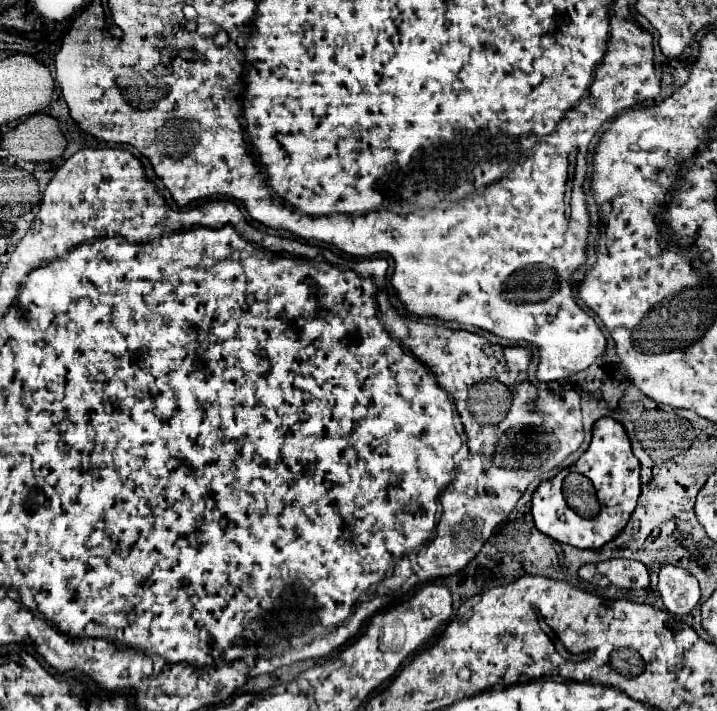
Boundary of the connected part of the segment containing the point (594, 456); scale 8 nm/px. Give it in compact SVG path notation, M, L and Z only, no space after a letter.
M611 417L599 419L593 425L593 441L589 445L589 449L573 465L573 469L577 469L577 473L581 473L585 477L591 477L595 491L599 491L599 503L601 503L599 515L593 519L583 519L567 507L567 503L563 501L563 495L561 495L561 481L565 477L565 471L561 471L555 479L543 481L537 487L537 491L533 493L531 513L535 519L535 527L559 543L567 543L567 545L581 547L581 549L603 547L605 543L609 543L623 531L623 527L627 525L627 521L637 505L637 497L641 493L639 461L631 451L631 443L629 443L629 437L627 437L623 425L619 425Z

